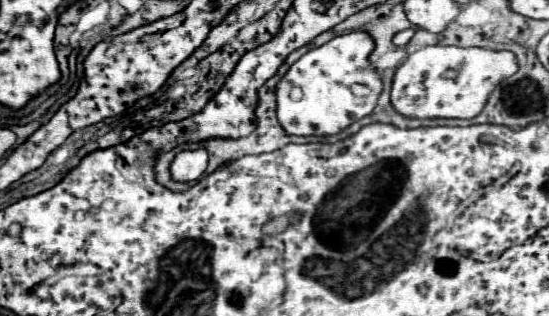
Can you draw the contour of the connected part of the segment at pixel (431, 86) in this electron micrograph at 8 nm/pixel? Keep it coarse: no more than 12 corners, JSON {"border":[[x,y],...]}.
{"border":[[423,46],[397,68],[407,118],[475,118],[509,50]]}

